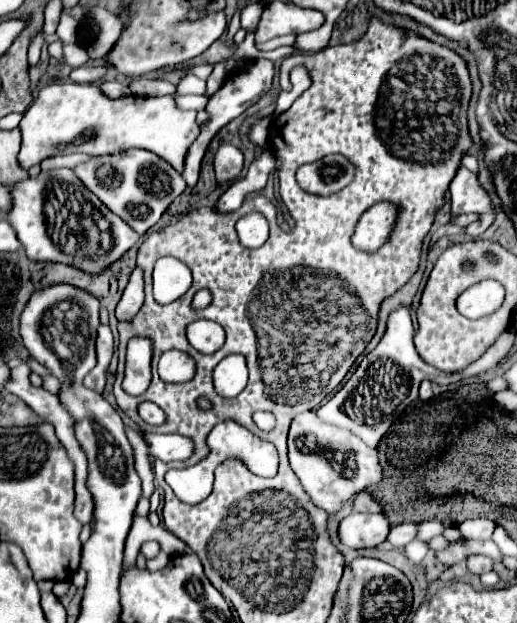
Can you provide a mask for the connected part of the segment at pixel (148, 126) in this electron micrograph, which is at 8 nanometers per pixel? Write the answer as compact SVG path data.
M51 83L39 91L37 99L21 119L23 143L17 161L23 169L29 171L33 165L55 155L107 155L131 147L141 147L157 153L181 173L185 153L199 135L199 125L195 117L197 111L181 111L171 95L131 95L123 99L109 99L95 83Z

